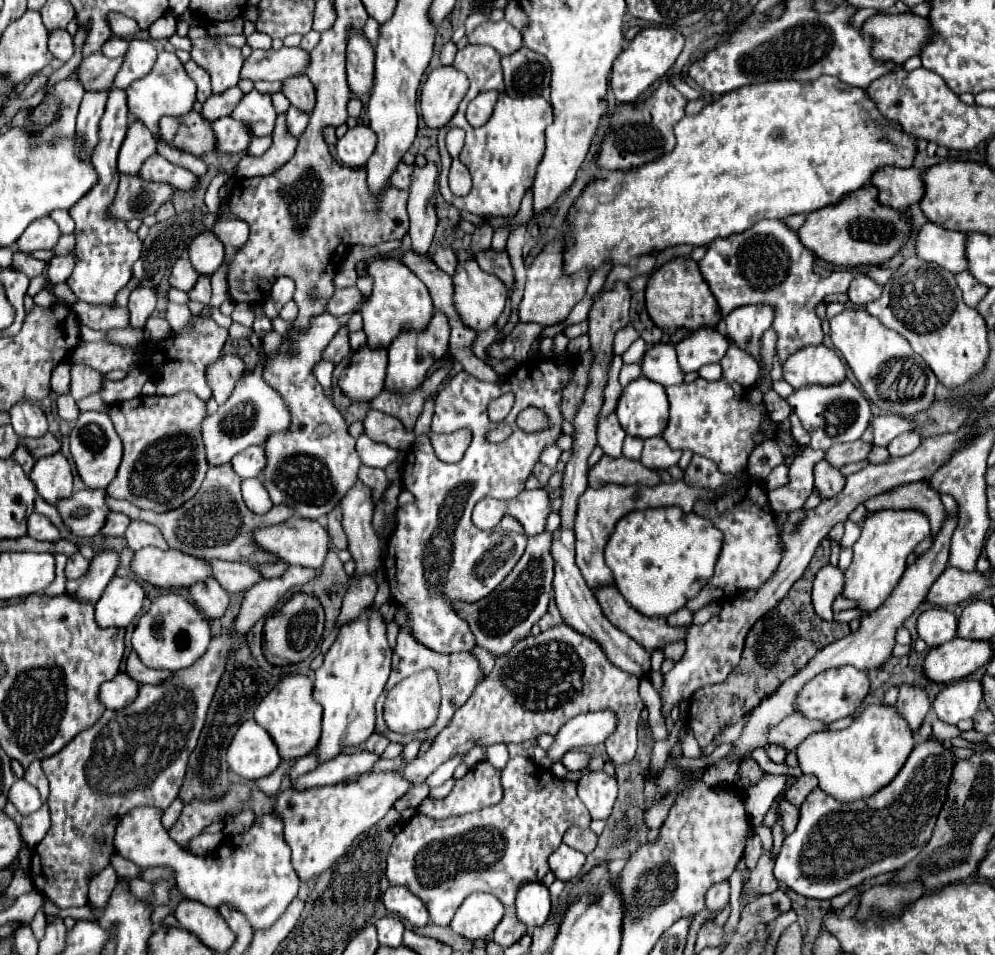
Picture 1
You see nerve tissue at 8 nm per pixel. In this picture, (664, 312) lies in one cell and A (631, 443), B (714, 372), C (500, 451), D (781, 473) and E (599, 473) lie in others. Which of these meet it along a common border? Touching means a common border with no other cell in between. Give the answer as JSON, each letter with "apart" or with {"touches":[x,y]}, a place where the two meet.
{"A":"apart","B":"apart","C":"apart","D":"apart","E":"apart"}

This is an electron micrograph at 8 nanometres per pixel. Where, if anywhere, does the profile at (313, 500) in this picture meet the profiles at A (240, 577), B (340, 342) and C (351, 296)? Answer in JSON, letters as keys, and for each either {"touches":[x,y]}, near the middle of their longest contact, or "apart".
{"A":"apart","B":{"touches":[331,341]},"C":{"touches":[338,315]}}

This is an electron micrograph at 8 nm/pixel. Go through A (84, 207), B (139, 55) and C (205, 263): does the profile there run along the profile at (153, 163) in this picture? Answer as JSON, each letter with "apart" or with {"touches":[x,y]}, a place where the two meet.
{"A":"apart","B":"apart","C":"apart"}

